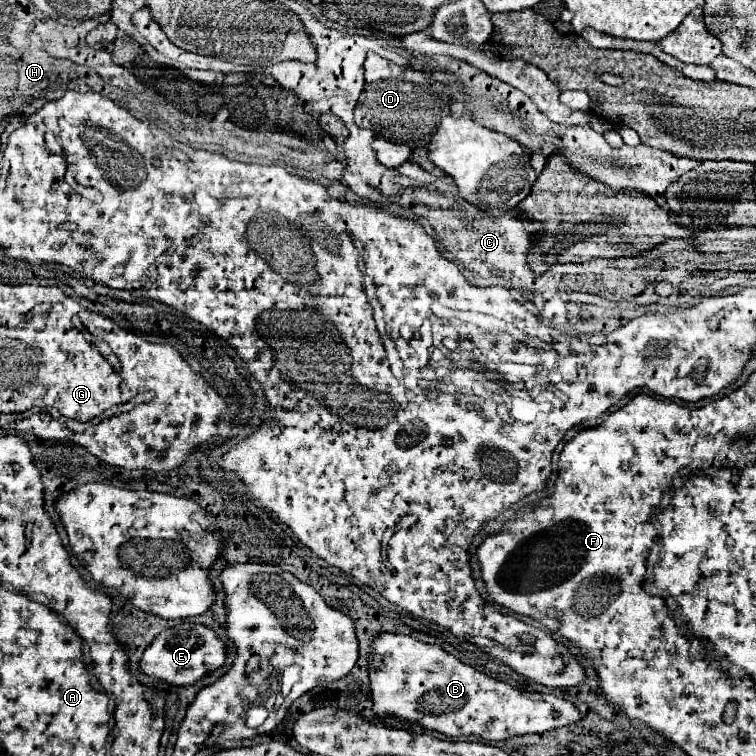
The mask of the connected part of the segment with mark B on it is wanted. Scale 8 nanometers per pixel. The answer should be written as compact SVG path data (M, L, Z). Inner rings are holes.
M380 634L374 642L374 654L386 654L382 668L370 668L370 694L376 716L394 714L444 736L478 736L482 740L542 734L584 718L580 710L564 698L554 694L544 698L538 692L522 692L462 664L440 646L424 644L412 636Z

